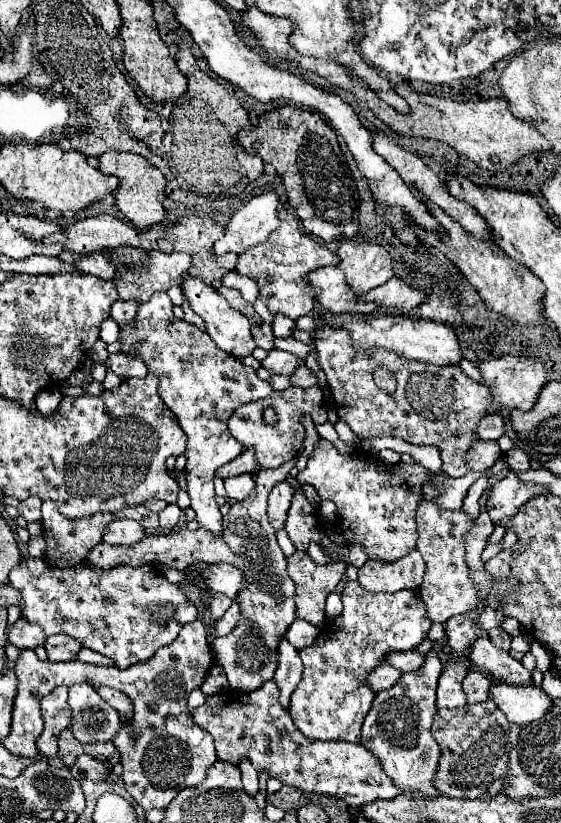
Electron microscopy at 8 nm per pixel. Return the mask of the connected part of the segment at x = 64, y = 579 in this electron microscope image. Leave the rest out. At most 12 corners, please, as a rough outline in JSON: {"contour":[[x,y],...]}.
{"contour":[[150,564],[10,572],[22,616],[116,668],[198,618]]}

